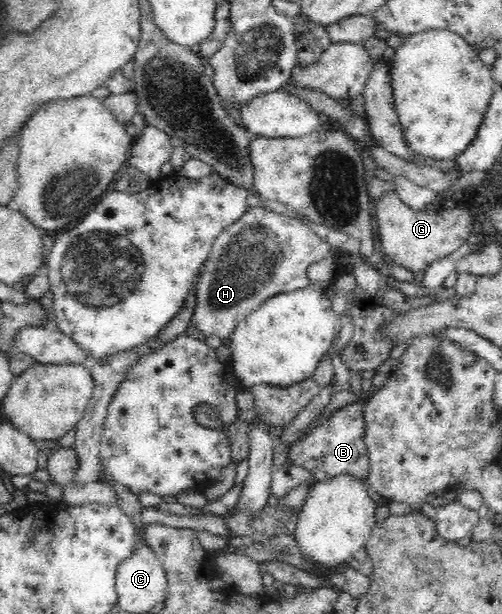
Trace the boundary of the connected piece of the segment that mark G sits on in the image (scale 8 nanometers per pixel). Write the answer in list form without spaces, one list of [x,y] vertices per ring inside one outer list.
[[[393,190],[383,193],[382,197],[373,203],[373,218],[375,221],[375,235],[380,243],[382,255],[389,261],[394,261],[399,266],[404,266],[413,273],[424,271],[436,260],[441,260],[449,256],[453,250],[465,244],[473,230],[473,216],[467,208],[453,208],[453,210],[443,210],[439,212],[437,207],[428,209],[413,209]]]

